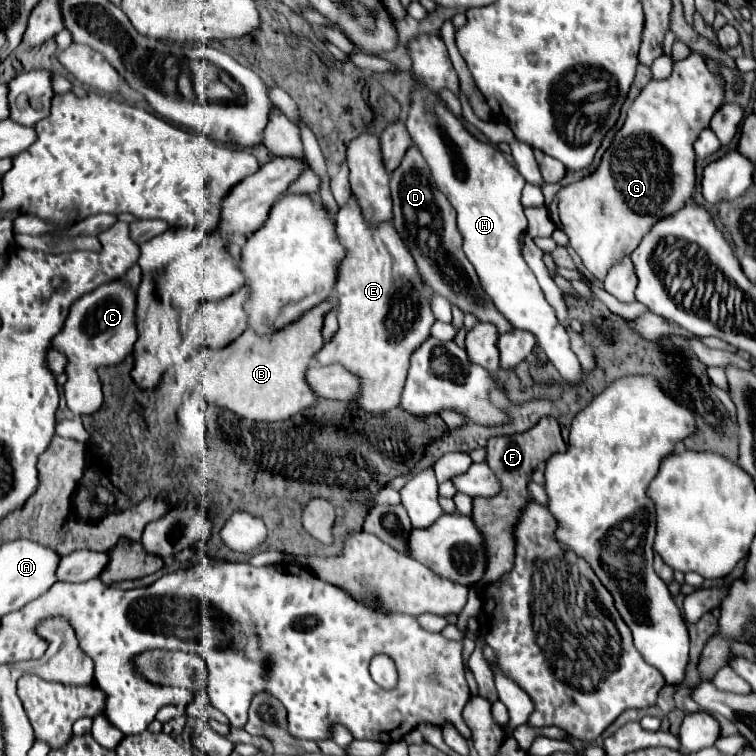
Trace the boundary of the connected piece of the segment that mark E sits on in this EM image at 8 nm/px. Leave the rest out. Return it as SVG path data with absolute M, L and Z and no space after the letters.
M354 198L344 208L340 208L336 216L336 236L338 242L346 248L346 256L336 264L336 284L334 284L334 290L338 294L340 328L332 336L332 340L322 346L318 356L314 356L314 362L320 366L340 364L350 374L358 376L360 392L356 398L352 398L352 404L356 404L366 414L382 416L398 404L398 398L402 398L402 384L406 382L412 350L416 350L430 336L434 314L430 310L428 298L432 296L432 290L428 290L422 284L414 266L414 258L400 240L398 232L390 224L380 224L378 228L370 228L368 224L364 224L362 212Z

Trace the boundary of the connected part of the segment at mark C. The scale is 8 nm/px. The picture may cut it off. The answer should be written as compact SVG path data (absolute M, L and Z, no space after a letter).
M122 280L102 284L72 304L62 332L52 340L52 348L62 352L68 360L64 396L76 418L82 414L92 414L102 406L102 386L96 368L118 364L132 352L132 346L138 338L134 326L134 308L136 294Z

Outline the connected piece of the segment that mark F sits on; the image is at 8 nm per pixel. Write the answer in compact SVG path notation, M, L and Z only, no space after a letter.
M544 416L536 426L522 434L514 436L494 436L486 444L486 462L490 470L500 480L500 492L492 498L474 498L472 520L482 532L482 540L486 540L486 576L482 582L496 582L502 574L510 572L514 566L514 536L512 526L518 520L522 506L528 502L528 478L540 460L548 460L554 452L564 452L566 444L560 434L558 420L552 416Z

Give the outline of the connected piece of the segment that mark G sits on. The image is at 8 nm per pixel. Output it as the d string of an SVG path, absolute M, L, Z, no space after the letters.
M692 52L686 60L674 62L674 70L670 78L664 80L650 80L640 96L632 102L628 110L628 118L620 132L614 136L610 148L602 156L600 166L590 174L584 176L580 182L564 186L556 194L558 202L558 220L560 228L568 234L570 246L578 252L584 266L598 278L604 280L606 270L622 258L630 254L642 236L664 216L678 212L694 192L694 140L698 134L708 128L710 118L714 112L724 104L724 76L716 74L708 68L706 60Z

